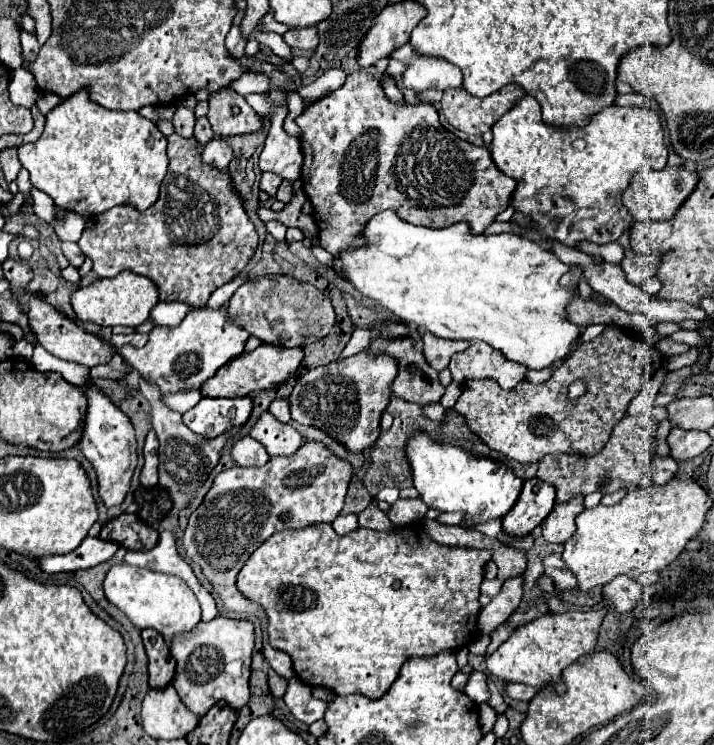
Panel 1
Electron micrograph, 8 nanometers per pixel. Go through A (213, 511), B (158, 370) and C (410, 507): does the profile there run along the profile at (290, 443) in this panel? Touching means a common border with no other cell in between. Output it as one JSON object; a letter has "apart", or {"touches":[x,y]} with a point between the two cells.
{"A":{"touches":[289,455]},"B":"apart","C":"apart"}

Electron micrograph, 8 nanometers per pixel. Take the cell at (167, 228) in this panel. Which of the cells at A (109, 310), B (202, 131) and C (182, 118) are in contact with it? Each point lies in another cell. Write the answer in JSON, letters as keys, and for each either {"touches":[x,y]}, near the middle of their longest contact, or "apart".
{"A":{"touches":[138,275]},"B":{"touches":[198,141]},"C":{"touches":[182,136]}}

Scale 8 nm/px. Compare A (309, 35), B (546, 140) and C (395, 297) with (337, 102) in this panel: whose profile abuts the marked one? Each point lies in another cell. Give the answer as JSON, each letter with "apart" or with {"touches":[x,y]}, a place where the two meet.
{"A":"apart","B":{"touches":[503,172]},"C":{"touches":[408,223]}}

